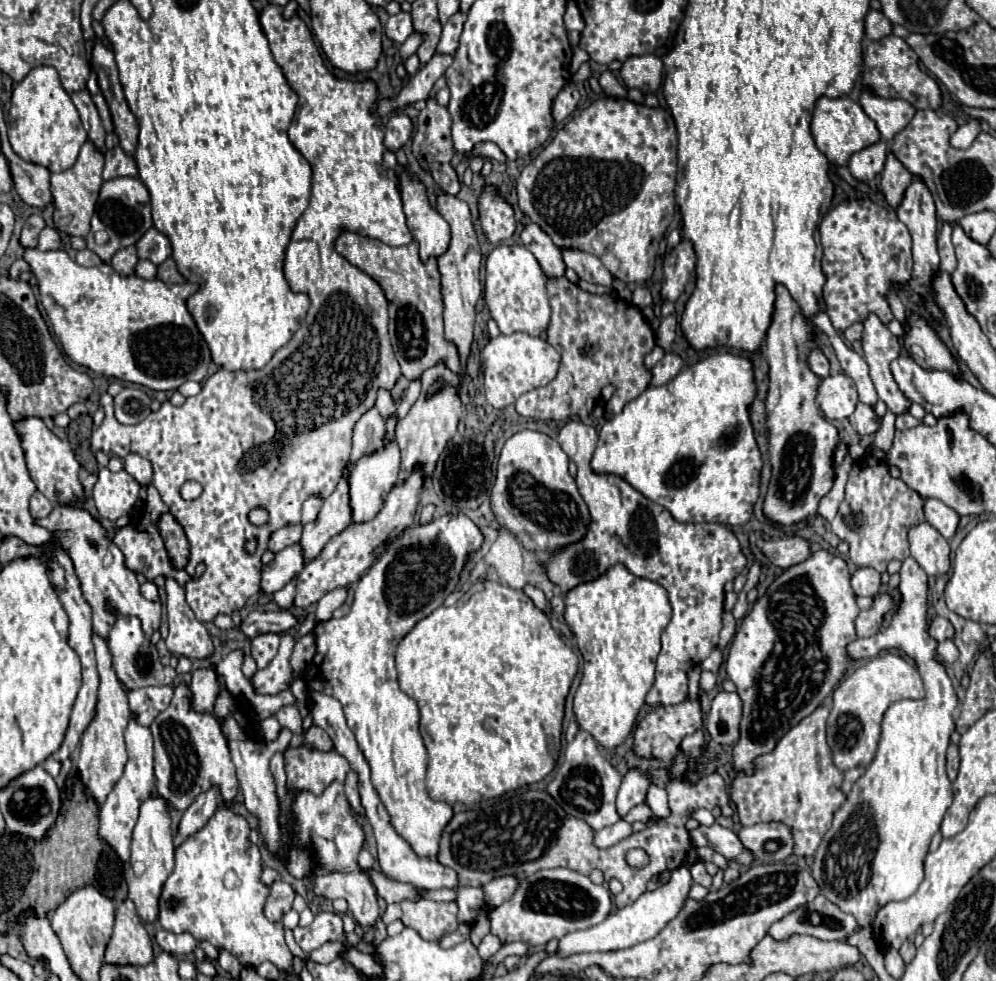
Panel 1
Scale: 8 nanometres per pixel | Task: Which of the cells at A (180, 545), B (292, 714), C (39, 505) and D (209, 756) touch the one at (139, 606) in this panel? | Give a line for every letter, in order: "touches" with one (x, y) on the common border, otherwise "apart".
A: apart
B: apart
C: touches (47, 515)
D: apart

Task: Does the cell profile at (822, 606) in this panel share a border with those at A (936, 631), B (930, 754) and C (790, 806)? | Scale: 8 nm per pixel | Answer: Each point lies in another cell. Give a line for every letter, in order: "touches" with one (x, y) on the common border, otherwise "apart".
A: apart
B: touches (848, 652)
C: touches (777, 743)

